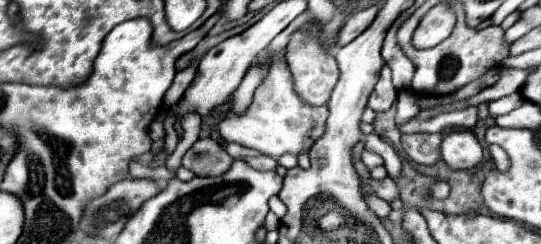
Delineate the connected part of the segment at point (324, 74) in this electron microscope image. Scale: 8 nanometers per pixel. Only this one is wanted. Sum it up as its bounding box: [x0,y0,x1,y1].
[287,30,339,106]

